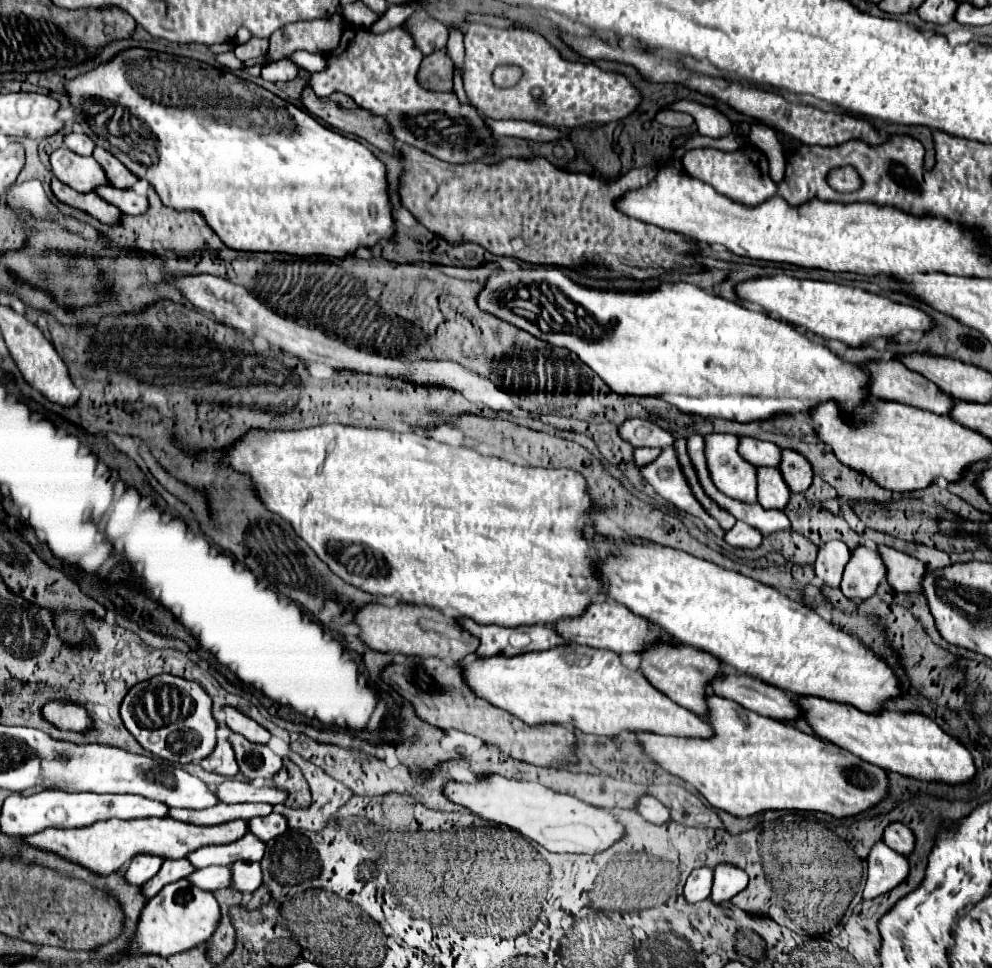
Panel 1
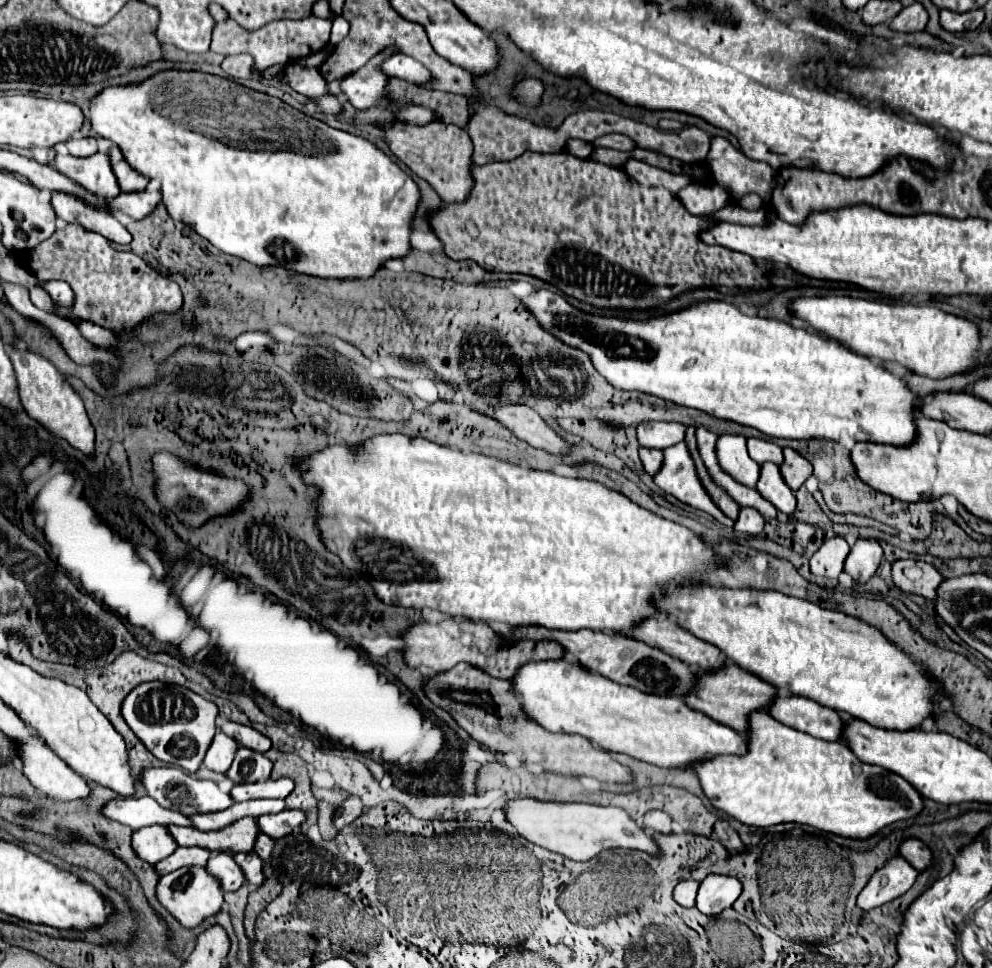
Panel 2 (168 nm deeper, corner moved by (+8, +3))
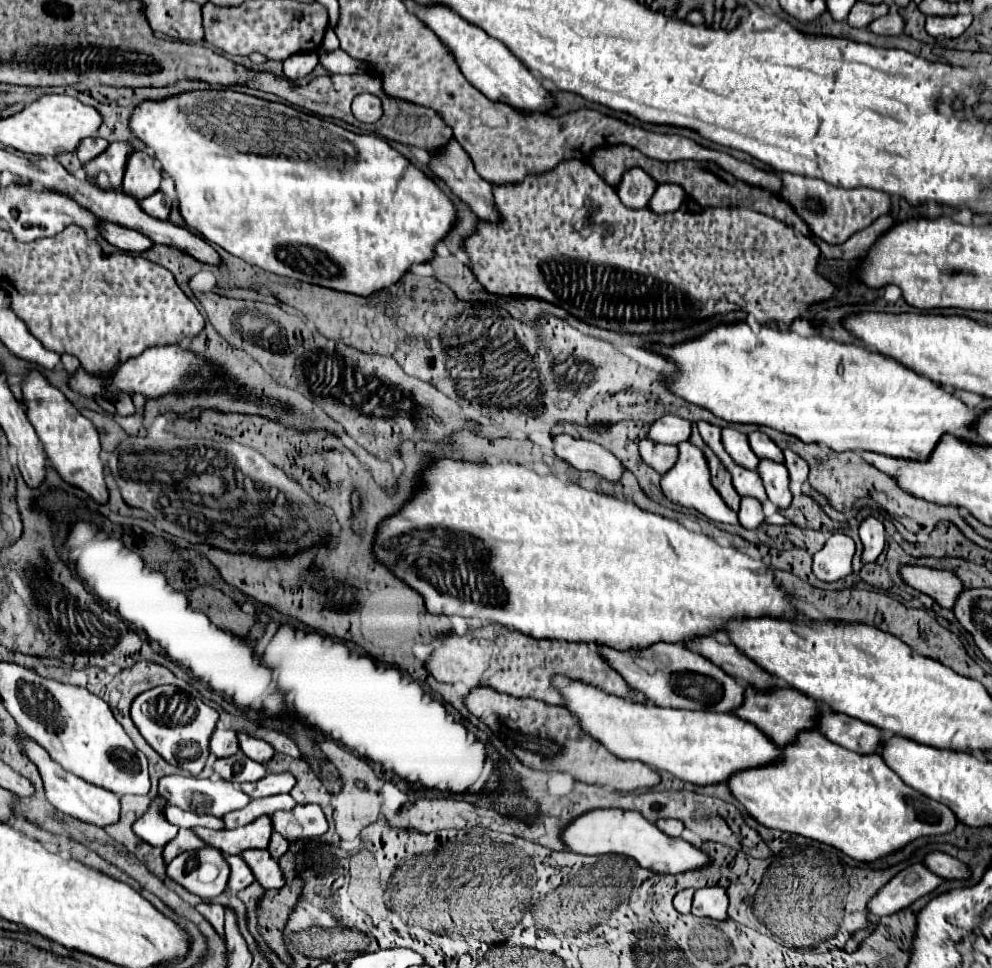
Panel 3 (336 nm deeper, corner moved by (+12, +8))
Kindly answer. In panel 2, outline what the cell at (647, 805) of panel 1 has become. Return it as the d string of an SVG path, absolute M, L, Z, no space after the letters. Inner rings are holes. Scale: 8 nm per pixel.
M648 812L644 816L644 828L652 834L672 834L674 828L672 828L672 820L670 816L666 816L666 812Z

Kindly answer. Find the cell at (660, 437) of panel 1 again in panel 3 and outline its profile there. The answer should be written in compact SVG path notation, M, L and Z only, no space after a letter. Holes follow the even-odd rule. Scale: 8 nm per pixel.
M664 415L662 419L654 421L646 435L646 439L650 441L666 445L678 445L688 437L690 437L690 421L678 419L676 415Z

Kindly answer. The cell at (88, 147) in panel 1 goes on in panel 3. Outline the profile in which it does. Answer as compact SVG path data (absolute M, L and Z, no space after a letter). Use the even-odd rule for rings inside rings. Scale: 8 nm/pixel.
M90 137L90 139L84 139L82 145L78 145L76 155L78 155L80 163L88 163L96 155L100 155L106 147L108 147L108 141L106 139L102 139L102 137Z

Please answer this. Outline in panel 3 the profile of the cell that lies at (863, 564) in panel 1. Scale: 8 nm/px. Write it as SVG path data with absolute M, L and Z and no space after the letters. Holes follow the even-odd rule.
M874 517L864 519L862 525L860 525L860 539L862 539L862 545L864 545L864 551L862 551L864 563L874 563L878 559L878 555L884 551L884 545L886 545L884 525Z

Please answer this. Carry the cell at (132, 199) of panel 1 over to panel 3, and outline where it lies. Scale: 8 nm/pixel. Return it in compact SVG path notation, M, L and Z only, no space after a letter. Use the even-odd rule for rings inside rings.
M156 191L154 195L142 199L142 201L140 201L140 207L142 207L142 211L150 213L150 215L156 217L156 219L168 219L172 201L170 201L170 197L168 197L164 191Z

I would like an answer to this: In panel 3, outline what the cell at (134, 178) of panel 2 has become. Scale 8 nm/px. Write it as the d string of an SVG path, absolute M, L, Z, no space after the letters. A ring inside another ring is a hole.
M132 151L130 159L126 161L126 173L122 189L130 193L136 199L150 197L154 191L158 191L162 179L162 171L156 163L152 163L150 155L144 151Z

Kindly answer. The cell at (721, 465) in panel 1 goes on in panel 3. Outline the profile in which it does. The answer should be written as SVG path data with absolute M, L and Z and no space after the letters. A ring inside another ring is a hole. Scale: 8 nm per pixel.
M732 427L722 429L722 445L726 449L726 453L734 459L734 463L738 463L744 469L754 471L760 463L760 459L754 455L754 451L748 445L748 437Z

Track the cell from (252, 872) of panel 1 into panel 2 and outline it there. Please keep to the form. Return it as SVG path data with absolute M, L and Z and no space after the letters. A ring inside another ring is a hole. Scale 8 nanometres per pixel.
M240 852L240 854L234 856L234 860L244 870L248 884L252 884L254 888L264 884L266 878L264 878L264 872L262 872L262 858L258 854L254 854L254 852L248 852L248 854Z

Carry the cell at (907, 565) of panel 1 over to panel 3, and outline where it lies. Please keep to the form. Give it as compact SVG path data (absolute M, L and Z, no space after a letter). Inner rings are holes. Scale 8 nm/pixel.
M900 565L900 577L906 585L930 595L940 607L952 609L958 593L964 589L952 571L940 571L920 565Z

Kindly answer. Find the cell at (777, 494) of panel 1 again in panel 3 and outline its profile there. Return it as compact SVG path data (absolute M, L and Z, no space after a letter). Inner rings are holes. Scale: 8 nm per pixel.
M762 459L758 465L758 475L764 481L764 489L768 499L778 507L786 509L792 503L792 493L788 489L788 471L782 463L774 463L770 459Z

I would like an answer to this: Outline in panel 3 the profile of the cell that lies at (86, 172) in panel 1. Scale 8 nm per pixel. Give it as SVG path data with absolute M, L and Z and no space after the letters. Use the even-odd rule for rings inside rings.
M110 143L110 147L98 159L92 159L92 163L84 165L84 173L94 175L94 179L106 177L108 187L118 189L122 185L124 165L130 151L132 149L128 143Z

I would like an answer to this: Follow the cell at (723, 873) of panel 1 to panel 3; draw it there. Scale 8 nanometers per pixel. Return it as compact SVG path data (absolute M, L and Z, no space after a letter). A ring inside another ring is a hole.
M702 887L696 889L692 901L692 913L698 917L710 919L726 919L728 895L724 887Z

